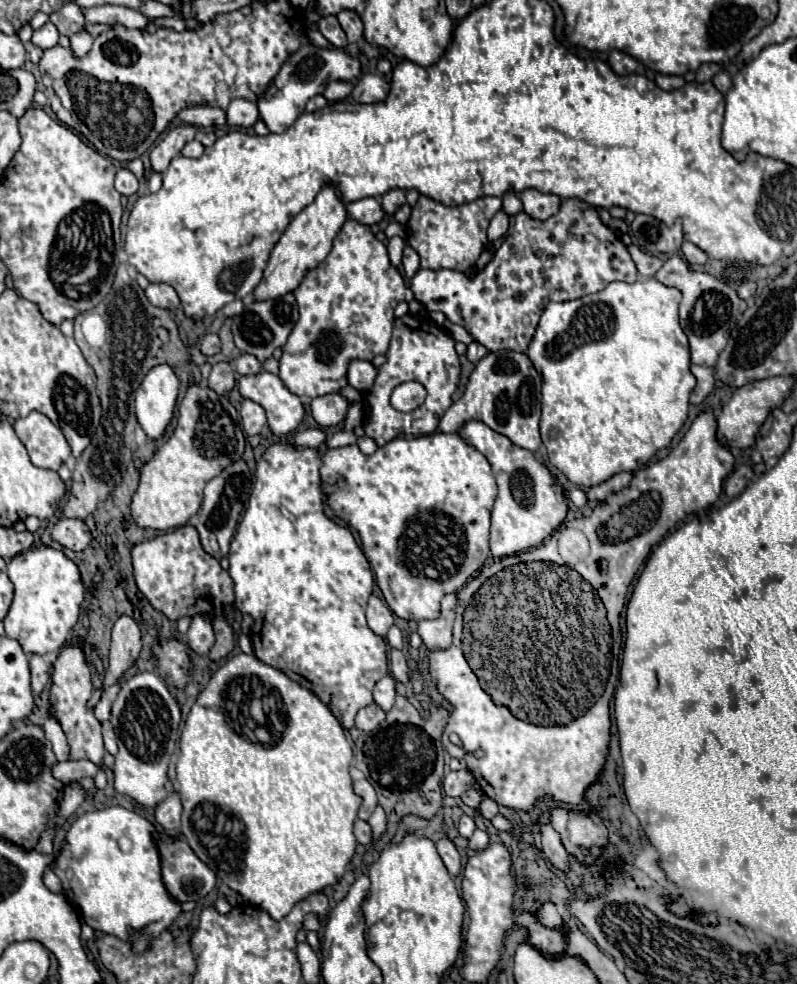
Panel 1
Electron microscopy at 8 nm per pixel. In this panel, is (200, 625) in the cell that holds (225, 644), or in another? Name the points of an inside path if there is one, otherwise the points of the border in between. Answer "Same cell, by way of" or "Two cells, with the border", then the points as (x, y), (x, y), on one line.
Two cells, with the border (208, 656), (216, 640), (214, 635), (214, 628), (212, 625), (213, 616)

